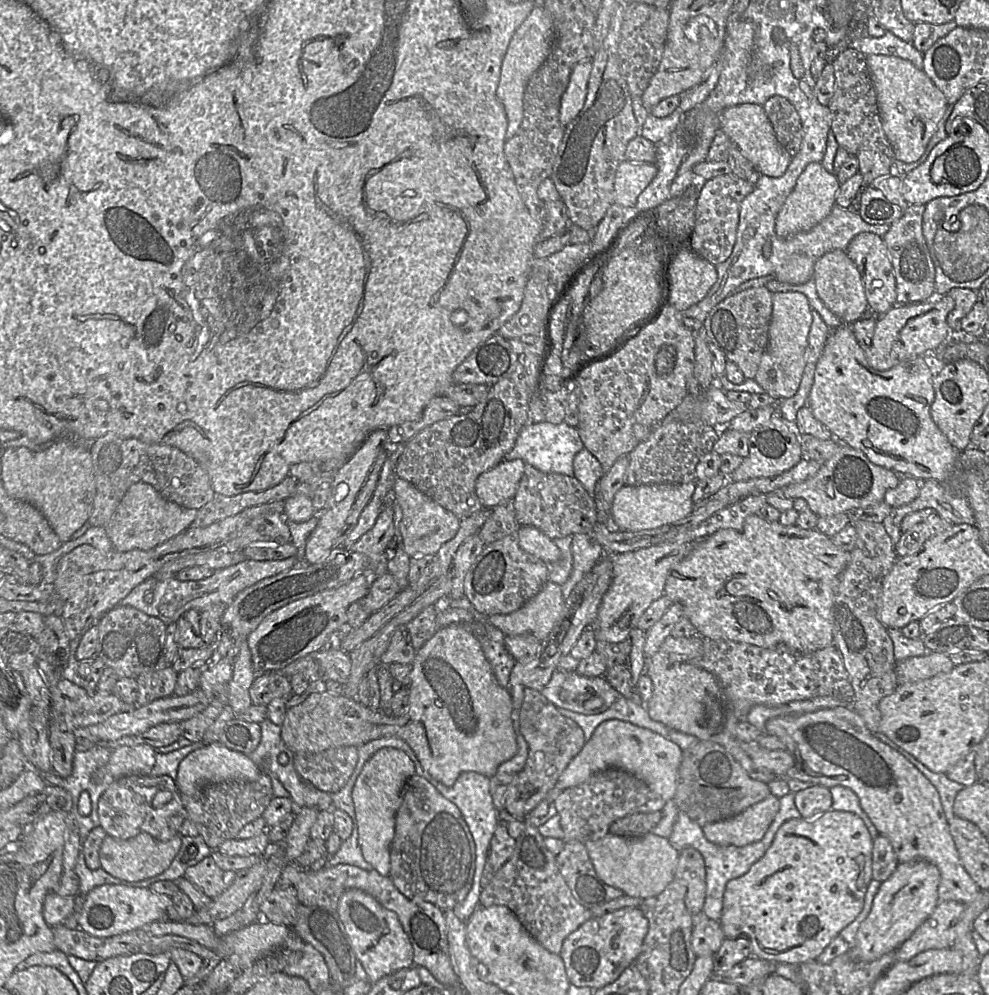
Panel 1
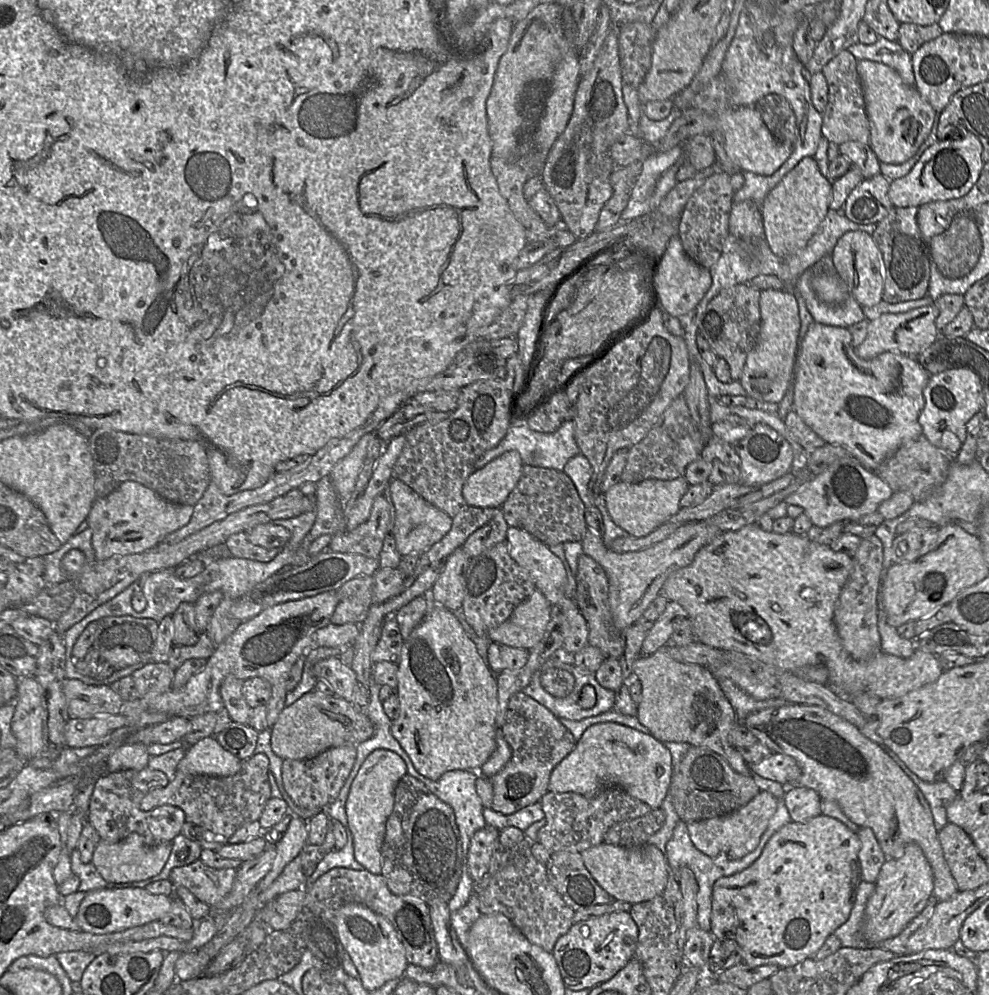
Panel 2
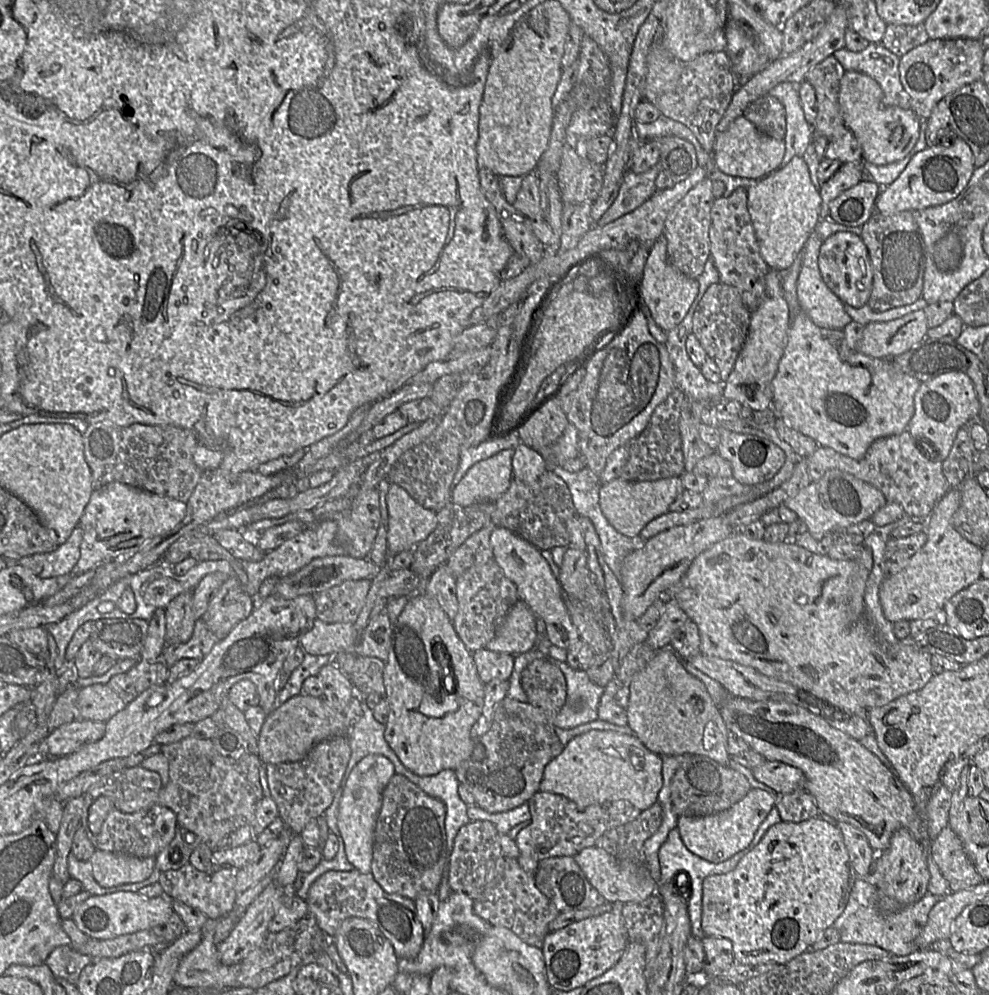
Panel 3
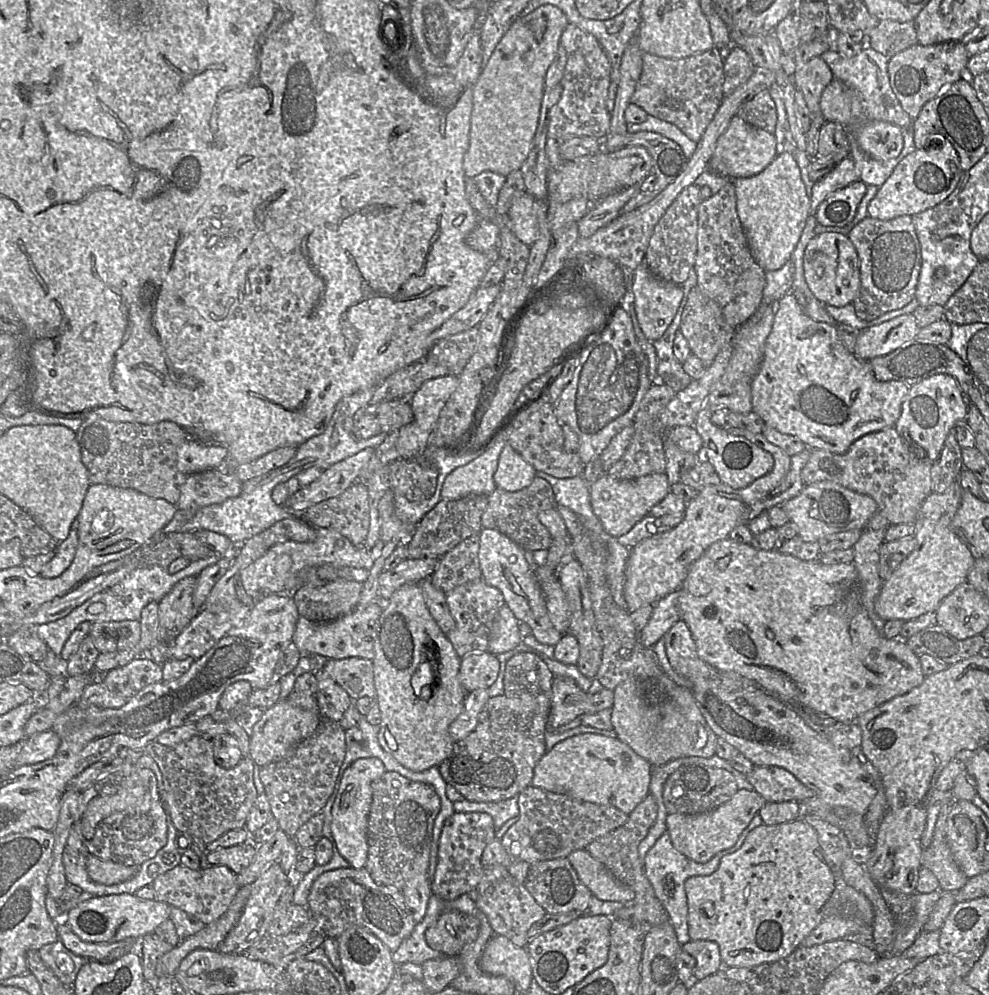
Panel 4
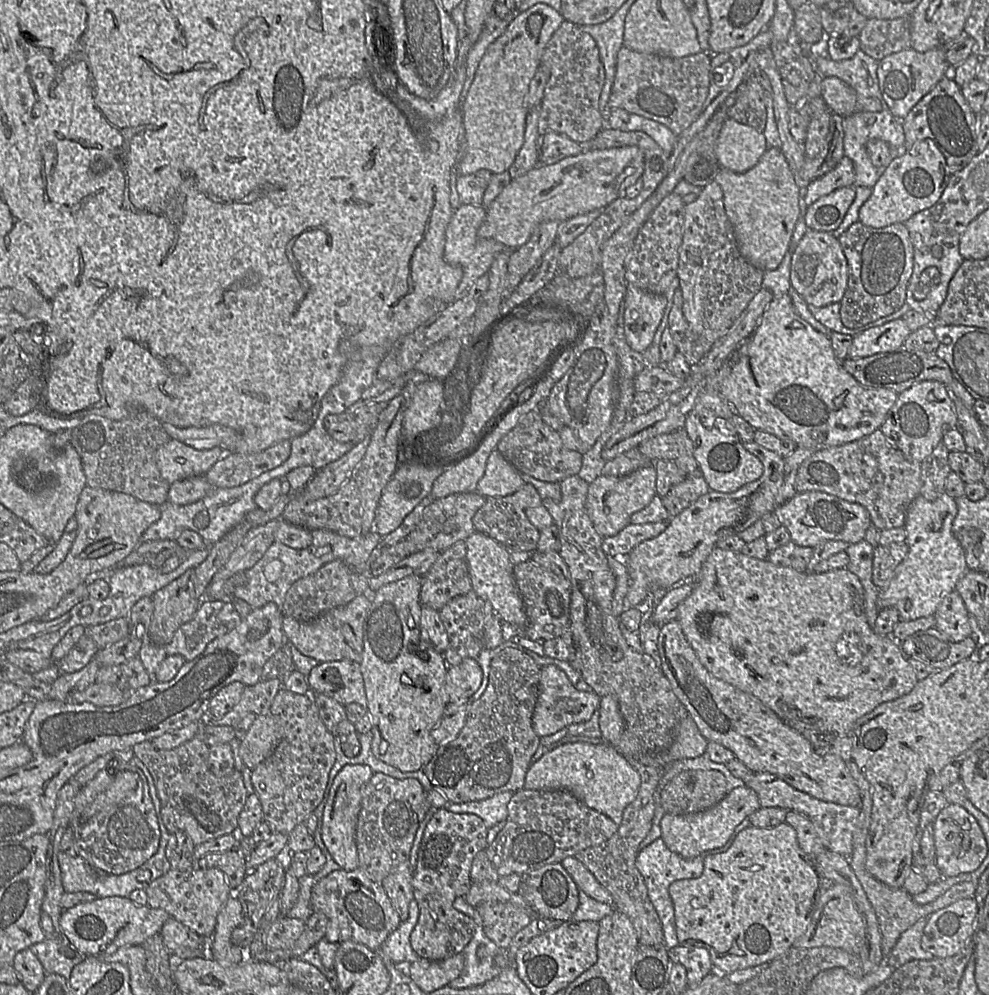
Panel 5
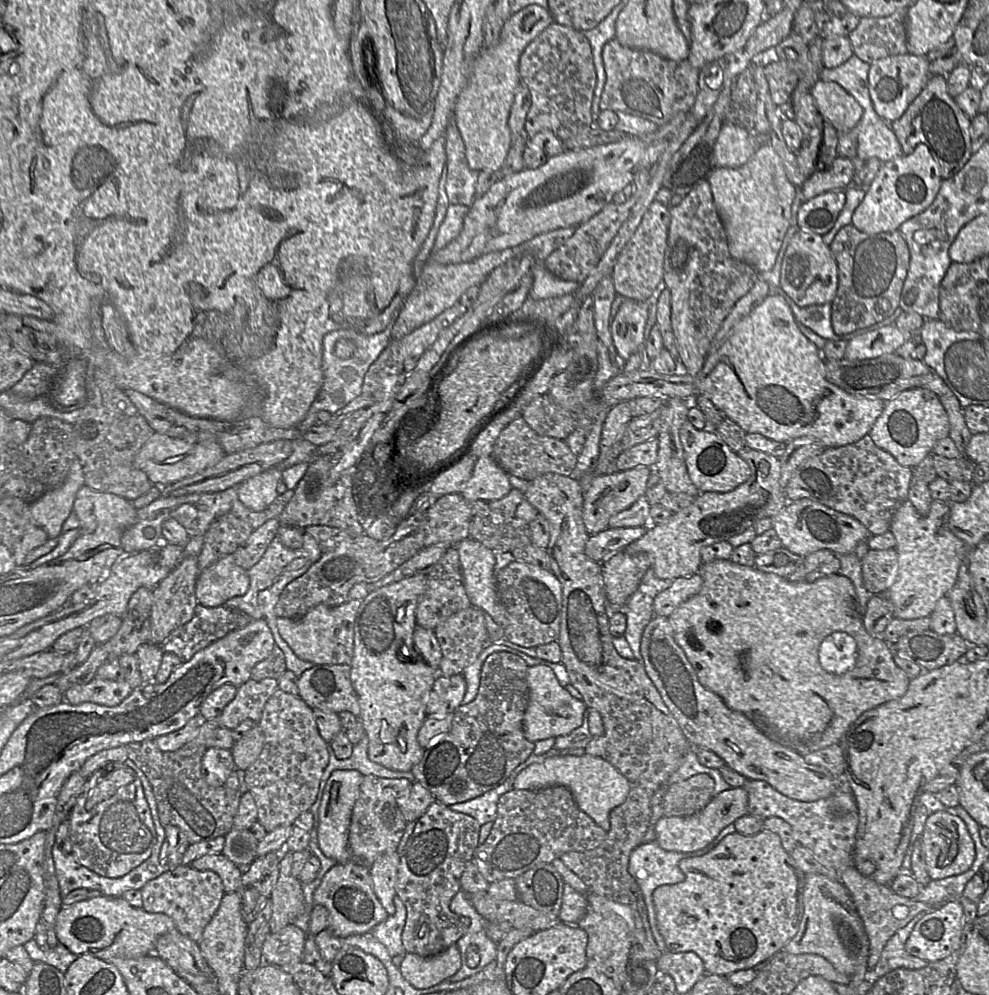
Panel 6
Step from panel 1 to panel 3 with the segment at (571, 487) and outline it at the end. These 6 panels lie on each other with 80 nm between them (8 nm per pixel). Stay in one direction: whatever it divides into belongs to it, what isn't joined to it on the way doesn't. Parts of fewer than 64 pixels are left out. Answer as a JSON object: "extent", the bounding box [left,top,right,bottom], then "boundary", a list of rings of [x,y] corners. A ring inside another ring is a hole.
{"extent":[490,470,577,550],"boundary":[[[546,470],[532,482],[513,479],[509,489],[495,502],[490,522],[505,527],[527,540],[539,550],[569,546],[567,523],[577,516],[570,491],[565,481],[553,470]]]}

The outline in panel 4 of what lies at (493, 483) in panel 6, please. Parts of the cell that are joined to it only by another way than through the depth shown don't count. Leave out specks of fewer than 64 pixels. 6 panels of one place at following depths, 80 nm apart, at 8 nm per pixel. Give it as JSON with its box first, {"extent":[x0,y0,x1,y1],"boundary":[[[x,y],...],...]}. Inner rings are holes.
{"extent":[494,445,536,491],"boundary":[[[506,445],[499,456],[494,481],[498,489],[519,491],[531,484],[536,472],[517,451]]]}

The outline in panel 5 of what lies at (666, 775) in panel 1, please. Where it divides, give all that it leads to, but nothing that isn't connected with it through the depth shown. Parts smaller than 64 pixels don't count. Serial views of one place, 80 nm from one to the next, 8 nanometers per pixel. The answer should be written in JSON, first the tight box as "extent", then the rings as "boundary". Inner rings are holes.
{"extent":[524,742,641,824],"boundary":[[[571,742],[560,745],[533,762],[524,789],[567,790],[592,808],[620,824],[624,809],[636,798],[641,778],[627,758],[607,742]]]}

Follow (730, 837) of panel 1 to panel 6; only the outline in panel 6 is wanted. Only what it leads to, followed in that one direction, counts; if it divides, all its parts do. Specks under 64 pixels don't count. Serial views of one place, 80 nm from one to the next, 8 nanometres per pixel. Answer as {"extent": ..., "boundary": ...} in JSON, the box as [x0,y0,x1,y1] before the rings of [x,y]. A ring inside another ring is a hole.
{"extent":[656,787,748,852],"boundary":[[[730,787],[715,795],[699,812],[685,817],[663,816],[656,824],[660,847],[674,852],[695,852],[707,847],[719,833],[741,816],[748,814],[748,793],[744,787]]]}

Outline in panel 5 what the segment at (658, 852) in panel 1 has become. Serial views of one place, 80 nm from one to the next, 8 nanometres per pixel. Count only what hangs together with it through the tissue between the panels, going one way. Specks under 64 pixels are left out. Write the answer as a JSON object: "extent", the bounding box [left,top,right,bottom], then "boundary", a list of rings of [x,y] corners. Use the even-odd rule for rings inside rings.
{"extent":[561,856,612,904],"boundary":[[[569,856],[563,859],[561,864],[572,877],[580,892],[598,902],[612,904],[611,894],[597,881],[582,862],[574,856]]]}

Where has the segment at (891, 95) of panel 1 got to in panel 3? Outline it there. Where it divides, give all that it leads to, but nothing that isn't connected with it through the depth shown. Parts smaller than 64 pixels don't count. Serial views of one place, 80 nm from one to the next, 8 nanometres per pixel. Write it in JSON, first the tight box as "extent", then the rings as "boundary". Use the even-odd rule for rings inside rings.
{"extent":[839,71,923,165],"boundary":[[[848,71],[840,80],[839,102],[843,121],[861,146],[865,161],[877,165],[905,158],[917,143],[923,123],[912,110],[884,106],[882,98],[880,85],[866,74]]]}

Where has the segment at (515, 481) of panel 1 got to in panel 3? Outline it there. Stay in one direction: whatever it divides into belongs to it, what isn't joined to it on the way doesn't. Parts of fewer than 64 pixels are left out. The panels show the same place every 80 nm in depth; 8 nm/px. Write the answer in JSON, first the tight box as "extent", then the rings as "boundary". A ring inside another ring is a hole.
{"extent":[452,449,514,506],"boundary":[[[506,449],[470,467],[452,488],[452,503],[470,506],[495,502],[513,480],[514,449]]]}

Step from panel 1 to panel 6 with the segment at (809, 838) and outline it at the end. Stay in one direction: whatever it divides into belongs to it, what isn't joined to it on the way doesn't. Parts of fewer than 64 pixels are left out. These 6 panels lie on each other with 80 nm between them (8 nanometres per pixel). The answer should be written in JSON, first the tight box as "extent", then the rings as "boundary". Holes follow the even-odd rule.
{"extent":[652,830,805,976],"boundary":[[[761,830],[750,836],[745,836],[738,832],[730,833],[722,838],[720,842],[707,853],[700,856],[683,858],[680,860],[678,866],[685,874],[684,880],[675,884],[662,885],[657,887],[653,892],[652,900],[655,910],[656,927],[665,941],[666,951],[673,953],[695,952],[702,959],[706,974],[726,976],[737,970],[752,968],[783,950],[788,941],[798,932],[802,915],[802,905],[799,901],[799,894],[805,873],[796,866],[789,853],[784,849],[779,835],[776,833],[769,830]]]}

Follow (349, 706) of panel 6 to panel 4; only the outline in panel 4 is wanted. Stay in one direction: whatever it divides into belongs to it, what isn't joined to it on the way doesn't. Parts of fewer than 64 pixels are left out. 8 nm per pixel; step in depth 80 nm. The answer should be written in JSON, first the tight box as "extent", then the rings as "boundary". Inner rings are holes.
{"extent":[322,657,376,701],"boundary":[[[359,657],[330,659],[322,671],[340,685],[353,701],[362,697],[376,698],[372,660]]]}

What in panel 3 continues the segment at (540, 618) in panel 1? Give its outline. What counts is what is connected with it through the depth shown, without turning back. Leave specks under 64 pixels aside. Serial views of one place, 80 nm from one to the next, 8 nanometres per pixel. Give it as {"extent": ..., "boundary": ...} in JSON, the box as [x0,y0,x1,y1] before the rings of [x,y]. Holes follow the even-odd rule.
{"extent":[486,600,537,654],"boundary":[[[519,600],[508,611],[494,637],[486,645],[494,652],[522,654],[537,647],[537,618],[526,603]]]}

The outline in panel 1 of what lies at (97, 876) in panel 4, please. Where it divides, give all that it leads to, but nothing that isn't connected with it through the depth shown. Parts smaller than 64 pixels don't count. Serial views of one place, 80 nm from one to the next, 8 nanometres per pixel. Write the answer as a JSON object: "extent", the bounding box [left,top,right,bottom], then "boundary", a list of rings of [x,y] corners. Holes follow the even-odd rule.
{"extent":[99,833,181,881],"boundary":[[[140,833],[126,840],[106,835],[99,850],[101,868],[122,880],[141,881],[157,876],[168,869],[179,852],[181,844],[180,835],[167,841],[156,840],[147,833]]]}

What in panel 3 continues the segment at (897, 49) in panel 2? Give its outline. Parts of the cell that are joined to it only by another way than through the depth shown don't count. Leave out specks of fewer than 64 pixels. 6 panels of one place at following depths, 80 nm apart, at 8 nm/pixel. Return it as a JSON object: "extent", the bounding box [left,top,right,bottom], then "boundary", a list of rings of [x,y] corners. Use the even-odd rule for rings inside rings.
{"extent":[834,42,910,108],"boundary":[[[880,42],[871,43],[862,51],[842,48],[834,52],[846,72],[856,71],[868,75],[880,85],[886,107],[910,108],[910,99],[899,77],[900,56],[890,52]]]}

